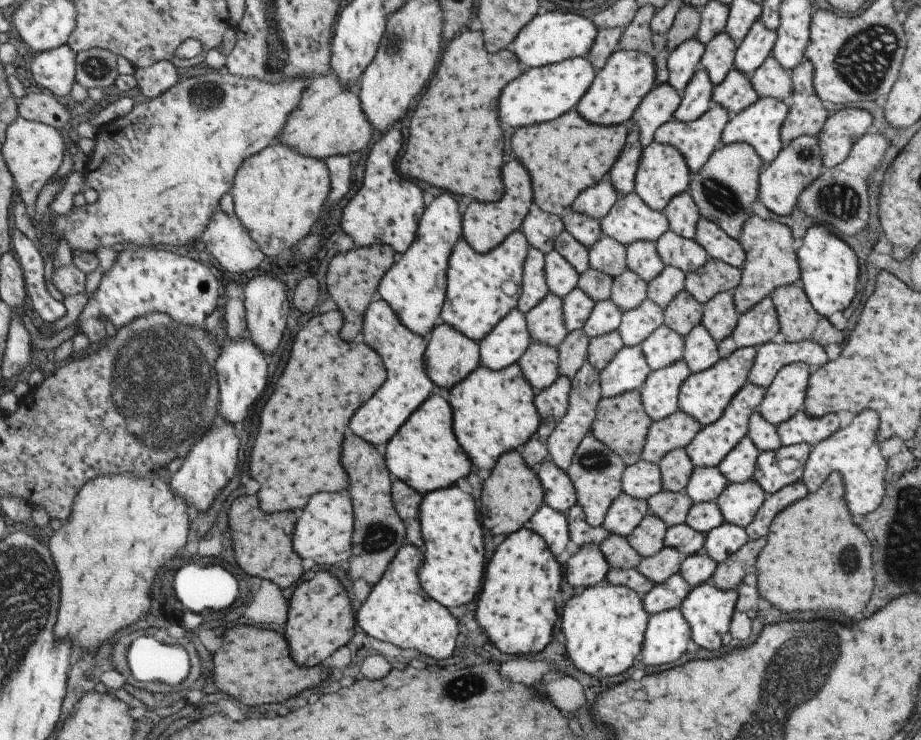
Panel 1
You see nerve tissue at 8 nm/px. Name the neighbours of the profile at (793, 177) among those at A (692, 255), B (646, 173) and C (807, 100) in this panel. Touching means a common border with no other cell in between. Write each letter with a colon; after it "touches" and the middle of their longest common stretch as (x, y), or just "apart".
A: apart
B: apart
C: touches (798, 135)

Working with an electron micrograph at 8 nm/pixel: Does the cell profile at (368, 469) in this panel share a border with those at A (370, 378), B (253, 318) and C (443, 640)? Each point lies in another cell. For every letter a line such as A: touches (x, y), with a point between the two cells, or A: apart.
A: touches (343, 466)
B: apart
C: touches (388, 562)

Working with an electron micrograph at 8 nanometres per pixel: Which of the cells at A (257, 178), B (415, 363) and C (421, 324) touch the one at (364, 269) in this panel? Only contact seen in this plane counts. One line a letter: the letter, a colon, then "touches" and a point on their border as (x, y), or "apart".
A: apart
B: touches (362, 315)
C: touches (382, 275)

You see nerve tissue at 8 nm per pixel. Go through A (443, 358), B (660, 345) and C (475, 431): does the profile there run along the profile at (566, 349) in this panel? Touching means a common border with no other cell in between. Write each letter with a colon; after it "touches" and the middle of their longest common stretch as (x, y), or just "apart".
A: apart
B: apart
C: apart

